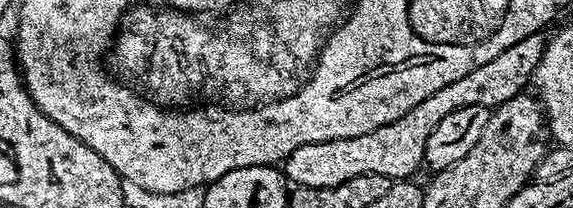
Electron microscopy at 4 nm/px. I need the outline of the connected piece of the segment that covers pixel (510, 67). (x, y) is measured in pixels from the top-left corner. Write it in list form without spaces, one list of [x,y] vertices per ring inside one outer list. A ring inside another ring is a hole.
[[[532,33],[527,35],[527,39],[519,39],[519,43],[507,47],[507,51],[483,63],[483,67],[475,67],[475,71],[463,75],[463,79],[455,79],[455,83],[439,87],[435,95],[427,95],[423,103],[415,103],[407,115],[399,115],[399,119],[375,131],[367,131],[367,135],[295,147],[295,151],[291,151],[291,155],[283,162],[285,175],[297,187],[335,187],[339,183],[347,183],[347,179],[355,179],[355,175],[368,173],[387,175],[394,179],[412,178],[413,172],[422,168],[427,139],[431,139],[431,131],[439,127],[441,120],[451,115],[453,109],[464,105],[478,105],[492,111],[518,96],[524,90],[521,88],[530,82],[537,61],[545,50],[545,42],[546,38],[541,33]]]

